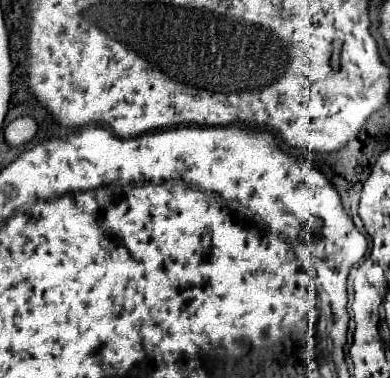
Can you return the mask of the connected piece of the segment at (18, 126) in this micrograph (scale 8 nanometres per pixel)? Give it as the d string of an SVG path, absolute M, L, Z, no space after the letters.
M19 117L19 119L11 121L11 123L5 127L3 135L5 135L7 145L19 147L19 145L31 141L31 137L35 135L35 131L37 131L37 123L35 123L33 117Z

